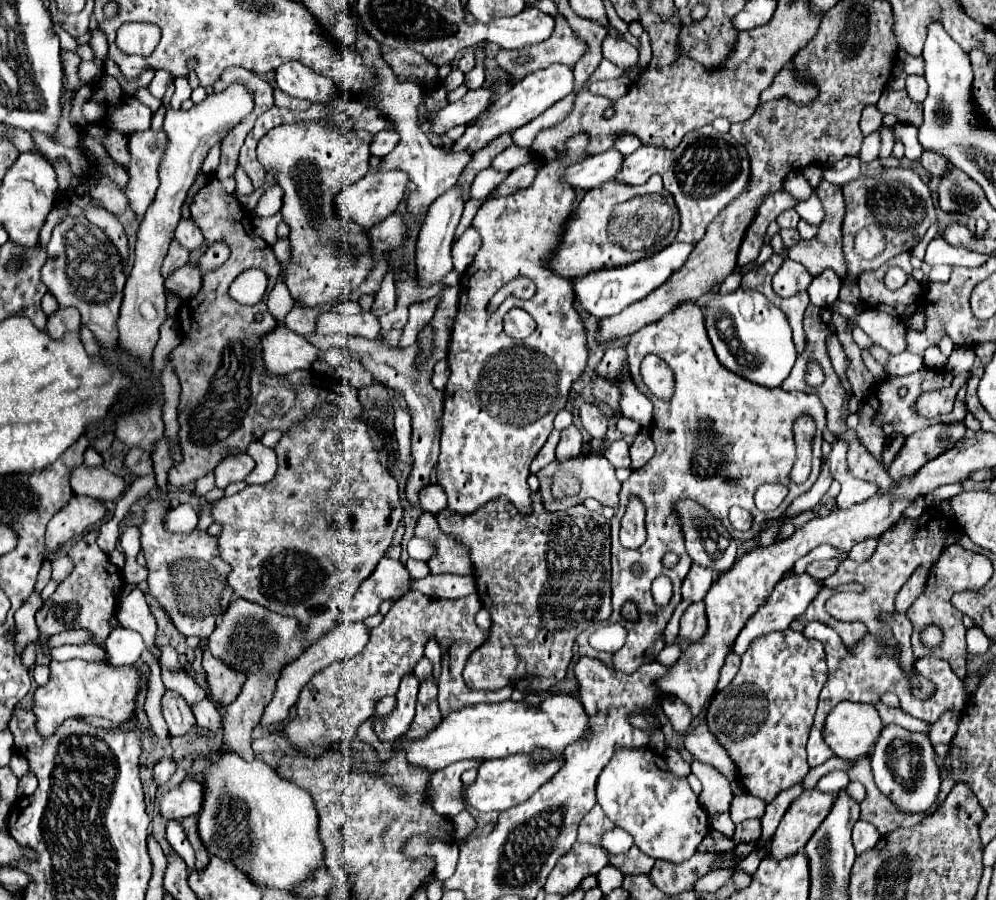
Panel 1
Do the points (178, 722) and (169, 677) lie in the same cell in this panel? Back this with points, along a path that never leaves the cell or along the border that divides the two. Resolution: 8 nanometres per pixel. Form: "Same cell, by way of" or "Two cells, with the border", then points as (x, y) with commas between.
Two cells, with the border (168, 689), (175, 690), (175, 692), (178, 692), (181, 696), (183, 696), (185, 702), (189, 705), (189, 708), (193, 710)

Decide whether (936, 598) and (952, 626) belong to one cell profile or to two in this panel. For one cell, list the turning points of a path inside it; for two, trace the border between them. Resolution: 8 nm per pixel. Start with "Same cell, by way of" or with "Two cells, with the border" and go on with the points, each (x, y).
Same cell, by way of (939, 612)

